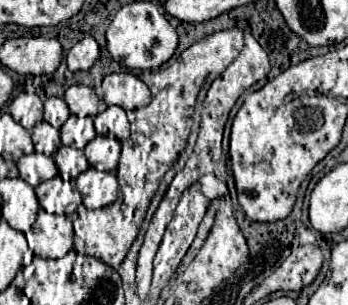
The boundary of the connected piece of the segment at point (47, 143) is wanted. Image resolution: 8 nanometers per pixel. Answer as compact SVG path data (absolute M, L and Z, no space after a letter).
M39 122L39 124L31 130L31 136L33 136L35 150L41 152L41 154L51 156L51 154L61 146L59 130L55 130L55 128L53 128L51 124L47 124L47 122Z

